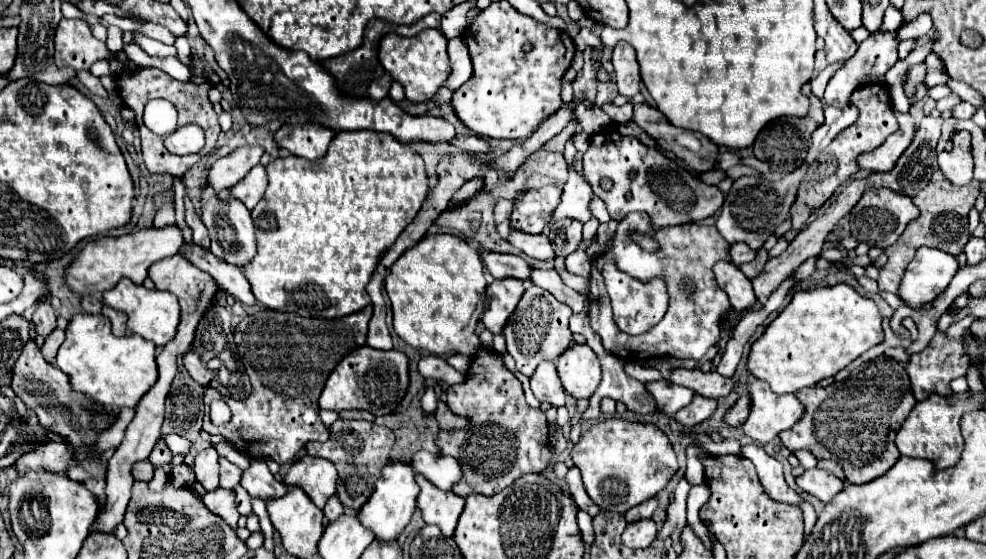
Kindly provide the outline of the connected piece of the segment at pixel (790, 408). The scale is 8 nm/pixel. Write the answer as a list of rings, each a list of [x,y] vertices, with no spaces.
[[[768,382],[750,384],[752,412],[744,422],[744,434],[760,444],[772,442],[780,432],[792,428],[804,414],[804,404],[794,394],[774,394]]]

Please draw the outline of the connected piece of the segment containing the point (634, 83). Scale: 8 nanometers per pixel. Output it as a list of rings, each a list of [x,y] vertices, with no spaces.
[[[618,42],[612,52],[612,64],[616,68],[618,92],[630,100],[634,94],[640,92],[640,82],[642,82],[634,48],[626,42]]]

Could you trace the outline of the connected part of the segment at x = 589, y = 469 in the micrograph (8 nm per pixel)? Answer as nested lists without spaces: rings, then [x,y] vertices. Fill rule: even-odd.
[[[610,418],[582,432],[580,442],[572,446],[572,460],[582,472],[586,492],[602,510],[624,514],[632,506],[654,498],[666,488],[678,470],[676,454],[668,436],[652,424],[636,424]]]

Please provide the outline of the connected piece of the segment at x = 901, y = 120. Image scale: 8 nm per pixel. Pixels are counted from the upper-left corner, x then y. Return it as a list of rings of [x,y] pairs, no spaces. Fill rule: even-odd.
[[[894,110],[896,120],[898,120],[898,130],[888,136],[888,140],[878,148],[868,154],[860,154],[860,168],[868,172],[888,172],[894,168],[902,152],[910,146],[914,134],[916,134],[916,124],[914,118],[908,114],[902,114]]]

